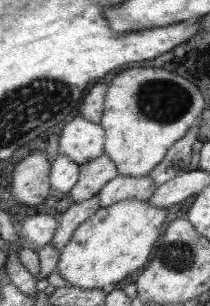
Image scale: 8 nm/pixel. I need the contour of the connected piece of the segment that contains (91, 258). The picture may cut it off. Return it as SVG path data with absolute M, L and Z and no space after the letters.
M126 198L120 203L100 207L72 235L66 246L60 251L57 264L60 276L70 286L82 290L102 289L108 284L124 280L130 272L142 268L148 262L154 242L158 240L168 208L156 208L149 200Z

